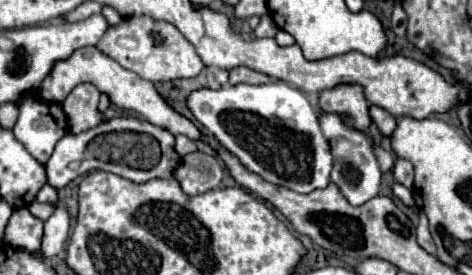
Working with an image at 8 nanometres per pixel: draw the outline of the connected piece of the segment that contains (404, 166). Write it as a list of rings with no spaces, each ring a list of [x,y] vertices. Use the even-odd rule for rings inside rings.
[[[398,159],[398,161],[394,163],[392,173],[394,173],[394,181],[396,181],[396,183],[412,189],[412,183],[414,183],[414,167],[412,167],[410,161]]]

